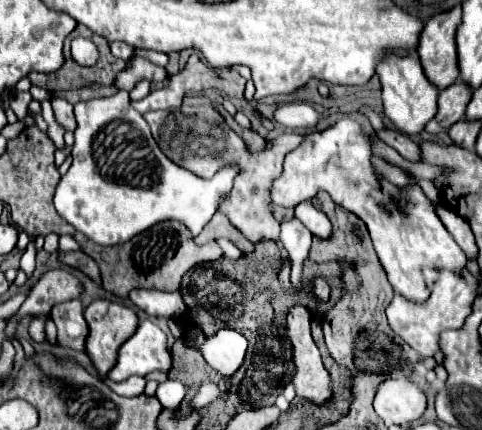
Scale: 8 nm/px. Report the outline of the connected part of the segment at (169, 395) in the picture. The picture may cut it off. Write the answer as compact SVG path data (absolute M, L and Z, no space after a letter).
M168 379L166 383L159 384L155 395L160 399L162 407L170 407L170 405L180 405L182 403L182 399L186 395L186 389L180 381Z

